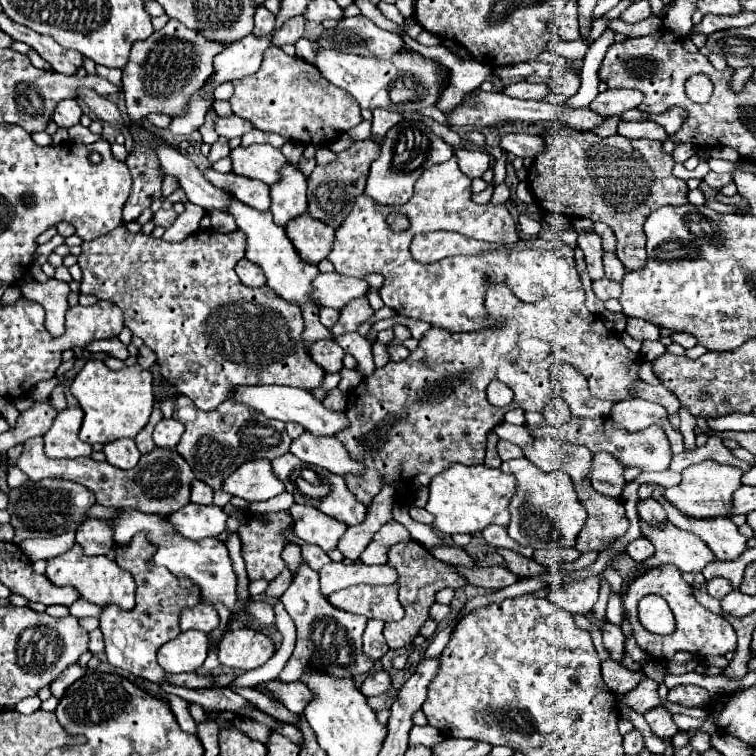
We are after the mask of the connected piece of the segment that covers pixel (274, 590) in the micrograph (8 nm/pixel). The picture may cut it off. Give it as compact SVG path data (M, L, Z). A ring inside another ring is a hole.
M284 569L282 575L278 575L274 581L268 583L266 597L282 597L282 593L288 589L290 583L292 583L292 573L290 573L290 569Z

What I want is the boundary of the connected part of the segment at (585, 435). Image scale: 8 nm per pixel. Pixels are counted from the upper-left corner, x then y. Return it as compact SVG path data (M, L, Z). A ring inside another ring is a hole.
M570 417L568 423L564 425L540 425L532 431L534 437L554 437L554 439L562 439L562 441L570 441L576 445L584 445L588 447L592 453L598 451L606 451L610 455L614 455L624 467L638 467L642 471L666 471L670 461L672 461L672 451L670 451L670 443L666 437L664 427L660 425L650 425L644 431L636 431L630 433L622 427L616 429L606 429L602 419L588 419L588 417Z

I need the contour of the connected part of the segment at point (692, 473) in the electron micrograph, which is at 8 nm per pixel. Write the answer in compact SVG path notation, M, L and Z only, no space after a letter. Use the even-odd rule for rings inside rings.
M702 461L698 465L690 465L682 471L682 483L670 489L664 489L666 499L674 503L682 513L690 513L692 517L726 517L726 509L730 509L730 497L742 485L742 471L730 465L720 465L716 461Z

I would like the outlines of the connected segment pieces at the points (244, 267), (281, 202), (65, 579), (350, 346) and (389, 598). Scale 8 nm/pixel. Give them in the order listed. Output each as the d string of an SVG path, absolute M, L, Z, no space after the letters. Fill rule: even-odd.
M240 259L236 265L236 273L240 277L240 281L248 287L262 287L266 285L266 277L262 277L262 269L258 269L258 265L254 265L252 261Z
M286 163L280 181L270 185L270 201L276 225L286 225L290 219L306 213L306 177L292 163Z
M76 543L70 551L48 559L48 567L46 567L46 577L54 583L54 585L70 585L74 589L80 591L80 597L86 601L92 601L100 607L108 605L108 603L116 603L122 609L132 609L134 607L134 579L132 575L118 567L114 559L108 559L106 555L100 557L90 557L84 555L82 547Z
M346 333L346 335L332 335L332 339L356 359L356 371L360 371L364 377L368 377L370 373L374 373L374 363L372 363L372 351L370 351L370 343L364 341L362 335L358 333Z
M352 585L332 593L330 603L348 613L360 613L368 619L396 621L404 617L396 585Z

